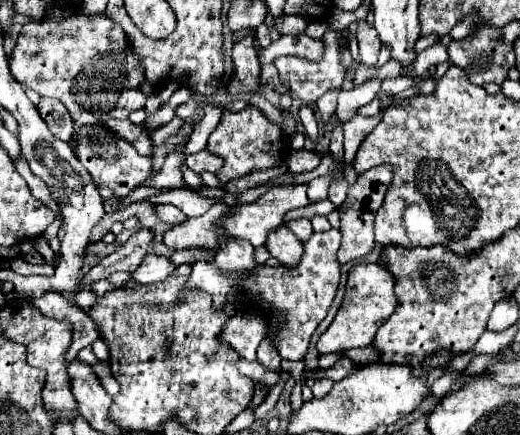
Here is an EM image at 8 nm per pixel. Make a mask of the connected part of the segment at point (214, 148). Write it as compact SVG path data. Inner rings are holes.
M249 106L237 114L233 112L223 112L219 126L215 128L215 132L209 136L209 144L207 150L213 154L219 154L225 158L223 170L217 174L217 178L221 182L229 182L235 180L247 172L251 172L253 168L269 168L275 166L279 160L285 158L289 146L279 130L279 126L271 124L257 106Z

